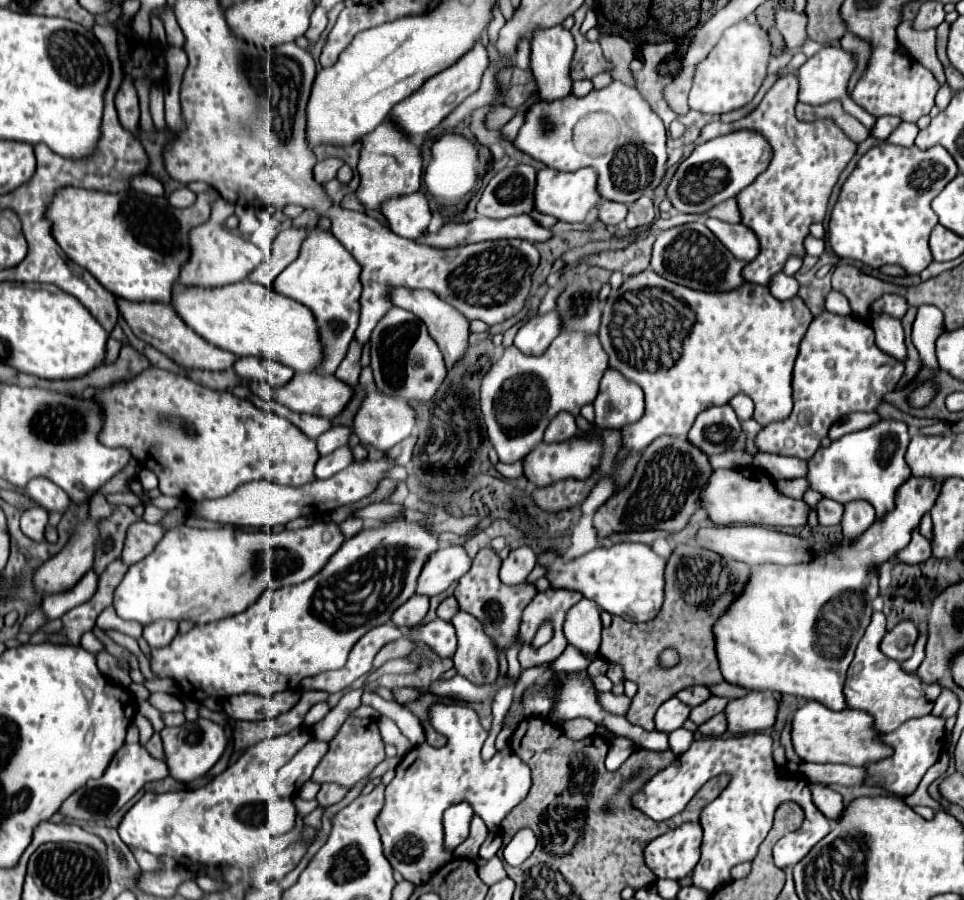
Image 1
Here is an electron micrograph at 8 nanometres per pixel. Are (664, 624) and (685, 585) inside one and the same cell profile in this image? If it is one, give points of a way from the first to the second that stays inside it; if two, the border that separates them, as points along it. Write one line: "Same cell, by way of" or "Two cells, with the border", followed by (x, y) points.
Same cell, by way of (669, 603)

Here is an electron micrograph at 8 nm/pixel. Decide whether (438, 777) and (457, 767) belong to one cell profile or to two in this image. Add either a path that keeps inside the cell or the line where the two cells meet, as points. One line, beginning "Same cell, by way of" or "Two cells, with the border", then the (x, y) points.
Same cell, by way of (451, 774)

